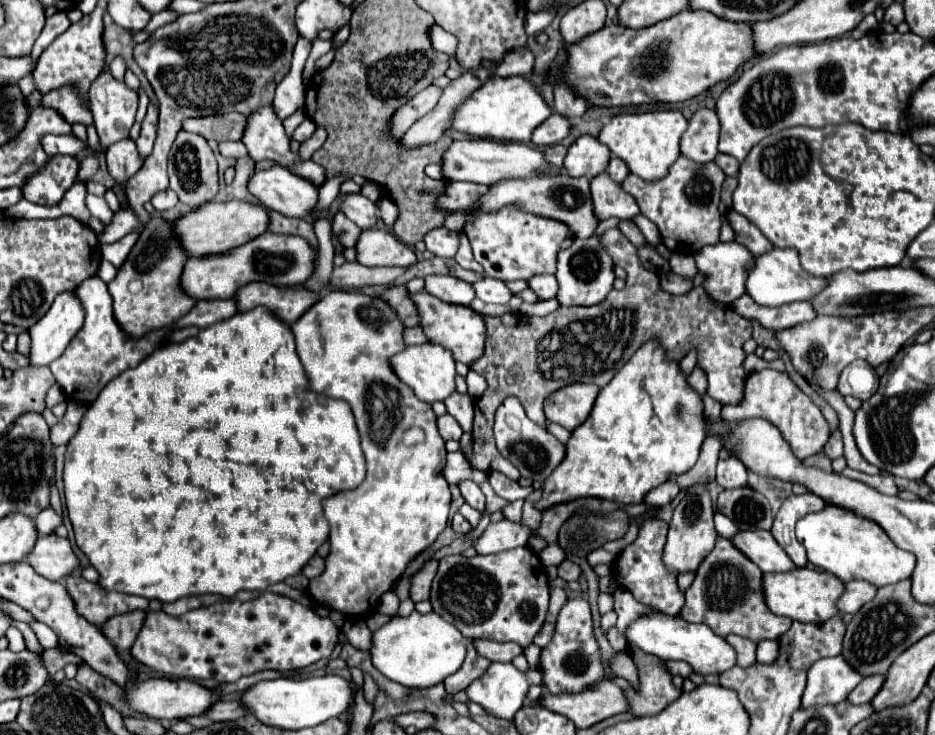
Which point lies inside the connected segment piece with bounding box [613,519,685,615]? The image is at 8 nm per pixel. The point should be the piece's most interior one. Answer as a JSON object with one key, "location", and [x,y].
{"location":[639,568]}

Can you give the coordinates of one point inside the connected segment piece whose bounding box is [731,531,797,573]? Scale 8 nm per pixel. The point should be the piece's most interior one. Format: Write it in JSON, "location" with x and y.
{"location":[759,545]}

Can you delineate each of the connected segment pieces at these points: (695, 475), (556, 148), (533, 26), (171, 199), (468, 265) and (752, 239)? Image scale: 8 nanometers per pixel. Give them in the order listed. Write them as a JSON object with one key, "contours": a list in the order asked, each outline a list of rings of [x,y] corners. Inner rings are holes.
{"contours":[[[[707,436],[702,448],[700,449],[699,458],[695,466],[688,471],[688,474],[671,475],[669,480],[674,481],[681,489],[685,489],[695,483],[711,483],[716,477],[716,466],[719,452],[722,449],[722,441],[718,437]]],[[[551,145],[551,147],[545,147],[543,149],[543,153],[545,153],[545,157],[547,157],[547,161],[551,161],[553,165],[563,165],[563,159],[565,159],[565,155],[567,155],[567,147],[565,145]]],[[[539,11],[539,13],[529,13],[527,15],[527,33],[537,35],[543,31],[555,17],[555,11]]],[[[167,189],[167,191],[163,191],[163,193],[157,193],[157,195],[151,199],[151,205],[153,205],[157,211],[165,211],[165,209],[171,209],[177,201],[179,201],[177,195],[175,195],[171,189]]],[[[461,235],[461,245],[459,245],[459,251],[457,251],[457,255],[455,255],[455,261],[457,261],[463,269],[471,269],[471,271],[483,273],[483,267],[473,259],[471,245],[469,245],[469,241],[467,241],[465,235]]],[[[729,211],[727,219],[731,223],[731,227],[735,229],[735,241],[743,243],[755,257],[771,251],[771,241],[757,229],[757,225],[753,225],[747,217],[739,215],[737,211]]]]}

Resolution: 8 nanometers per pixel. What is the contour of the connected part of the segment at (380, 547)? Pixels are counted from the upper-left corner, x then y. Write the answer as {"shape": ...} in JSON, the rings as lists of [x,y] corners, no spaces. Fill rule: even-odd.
{"shape":[[[329,291],[291,325],[291,331],[311,389],[333,399],[345,399],[351,405],[367,459],[367,477],[359,487],[339,491],[323,501],[325,519],[331,525],[331,553],[325,559],[325,571],[311,579],[309,593],[329,609],[351,617],[365,617],[369,615],[365,611],[375,611],[379,597],[393,587],[407,563],[429,547],[447,525],[451,491],[443,477],[447,455],[445,441],[439,435],[433,407],[419,401],[413,389],[395,375],[389,363],[389,359],[401,353],[407,343],[403,339],[405,325],[387,301],[359,291]]]}

